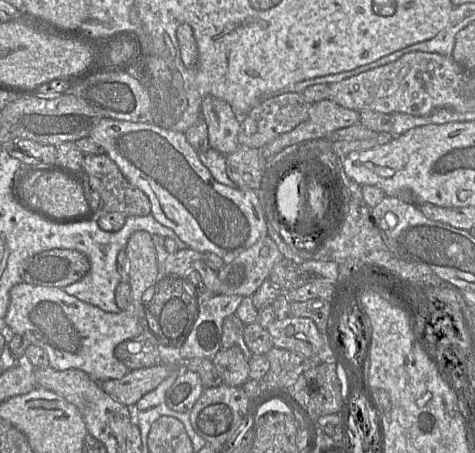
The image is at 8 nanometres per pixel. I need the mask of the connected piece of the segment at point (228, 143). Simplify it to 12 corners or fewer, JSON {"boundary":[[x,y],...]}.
{"boundary":[[206,96],[201,118],[209,145],[227,156],[238,147],[240,119]]}

